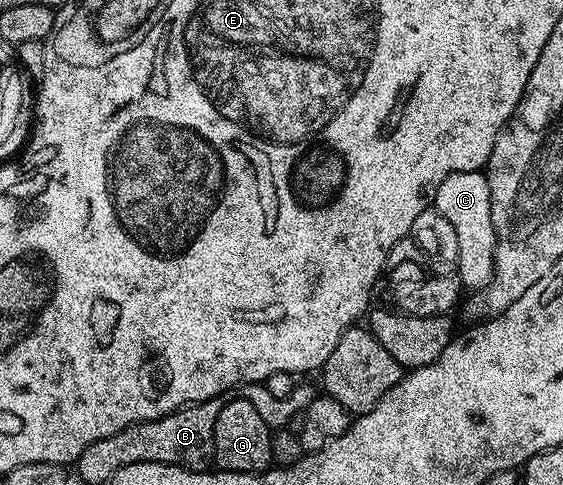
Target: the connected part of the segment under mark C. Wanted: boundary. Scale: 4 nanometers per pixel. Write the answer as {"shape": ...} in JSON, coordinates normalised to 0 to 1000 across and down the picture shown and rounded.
{"shape":[[[856,353],[798,359],[790,375],[783,375],[769,425],[778,437],[790,441],[790,449],[798,449],[798,460],[805,464],[805,474],[812,482],[812,515],[815,518],[812,565],[821,588],[840,590],[838,594],[863,588],[872,573],[879,528],[879,468],[863,361]]]}

